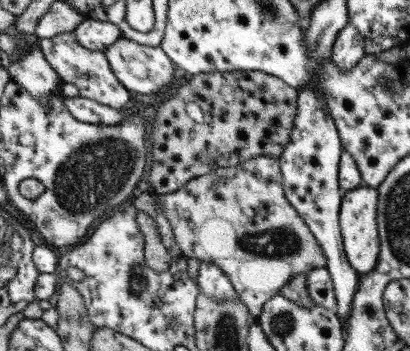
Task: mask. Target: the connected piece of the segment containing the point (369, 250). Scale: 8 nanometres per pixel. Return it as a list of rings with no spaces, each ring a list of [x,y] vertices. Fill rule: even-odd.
[[[362,185],[353,190],[343,192],[341,204],[341,232],[345,243],[347,258],[352,267],[360,274],[374,271],[379,265],[381,239],[379,234],[379,191],[376,187]]]

